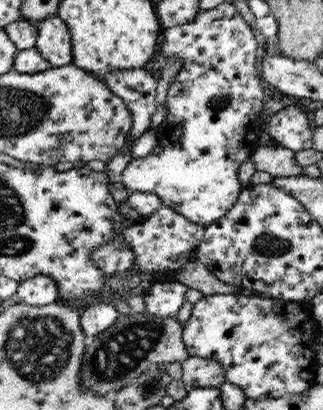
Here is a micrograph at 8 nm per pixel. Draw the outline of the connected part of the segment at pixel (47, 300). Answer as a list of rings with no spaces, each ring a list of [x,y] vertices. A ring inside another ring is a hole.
[[[36,275],[20,283],[17,288],[17,295],[18,302],[26,305],[51,305],[59,300],[59,283],[50,276]]]

